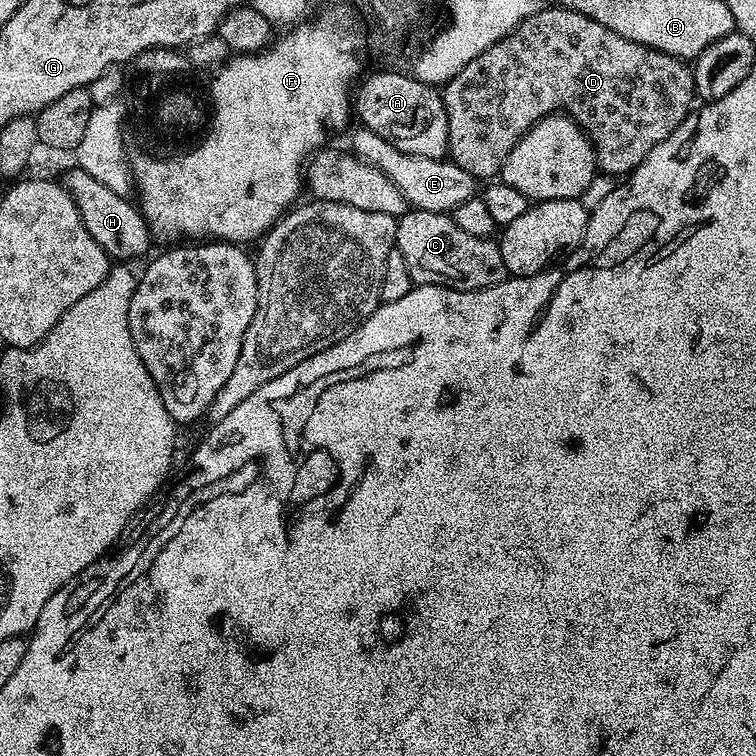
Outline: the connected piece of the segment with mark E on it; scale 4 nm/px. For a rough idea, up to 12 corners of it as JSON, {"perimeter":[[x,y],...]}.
{"perimeter":[[363,126],[352,155],[382,170],[413,209],[450,214],[477,195],[451,159],[406,154]]}

